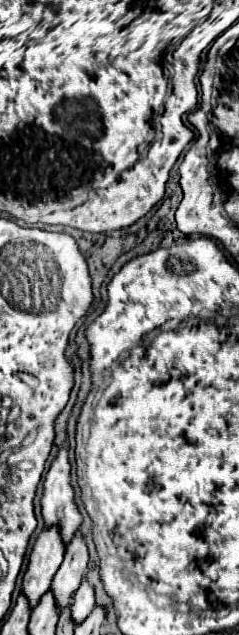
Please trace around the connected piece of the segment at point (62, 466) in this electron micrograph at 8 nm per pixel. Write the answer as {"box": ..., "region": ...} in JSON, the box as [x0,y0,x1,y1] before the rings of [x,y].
{"box":[42,444,82,544],"region":[[[64,444],[44,480],[44,496],[42,496],[42,516],[46,524],[58,524],[62,528],[64,544],[76,528],[82,524],[82,514],[74,500],[74,486],[70,484],[70,460],[68,446]]]}

